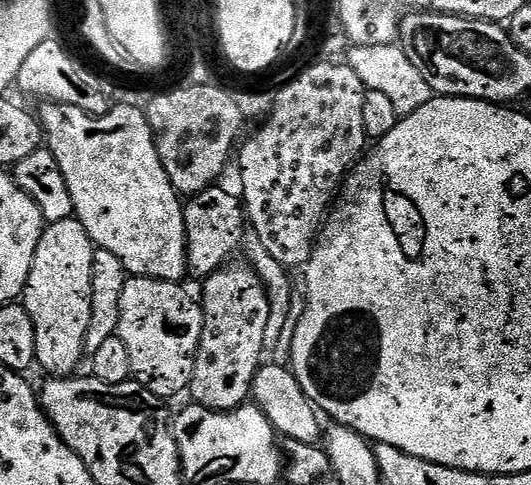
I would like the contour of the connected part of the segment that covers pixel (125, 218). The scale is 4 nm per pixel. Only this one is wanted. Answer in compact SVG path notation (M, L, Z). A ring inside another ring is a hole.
M43 101L38 104L37 118L40 127L43 128L45 136L46 150L57 157L57 165L61 169L61 174L65 177L65 185L69 185L69 197L73 197L73 209L75 210L74 218L79 220L79 224L89 233L92 243L101 251L108 251L117 257L121 257L121 265L125 265L128 273L135 277L146 277L149 279L164 279L170 283L179 283L183 278L188 278L187 270L187 238L185 237L185 217L183 209L184 200L181 198L174 185L169 181L169 173L161 165L161 157L157 153L155 144L155 134L151 131L151 126L147 120L147 112L142 106L134 107L131 103L123 103L112 106L109 113L104 115L87 115L77 105L65 105L64 103L53 103Z

